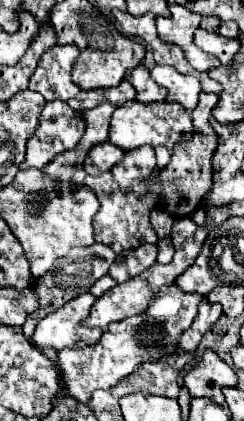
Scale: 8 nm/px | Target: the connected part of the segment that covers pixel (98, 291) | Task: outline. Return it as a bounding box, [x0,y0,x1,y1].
[92,275,116,297]

